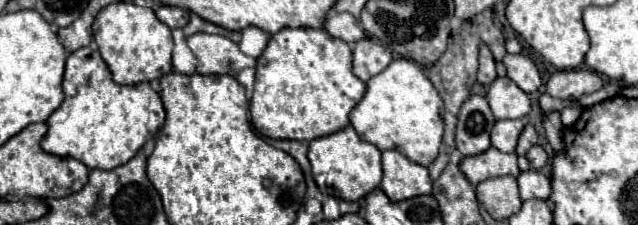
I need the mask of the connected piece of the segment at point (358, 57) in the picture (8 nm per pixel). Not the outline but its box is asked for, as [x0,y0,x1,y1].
[353,39,393,81]

